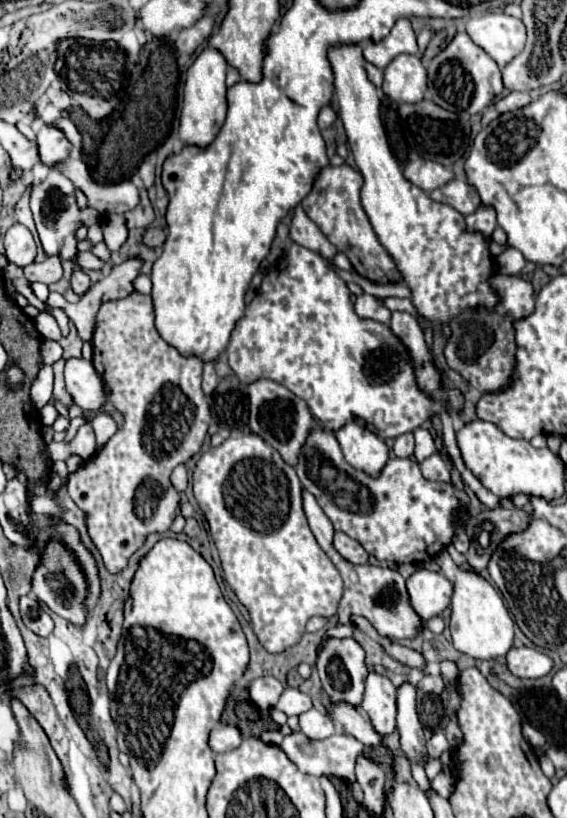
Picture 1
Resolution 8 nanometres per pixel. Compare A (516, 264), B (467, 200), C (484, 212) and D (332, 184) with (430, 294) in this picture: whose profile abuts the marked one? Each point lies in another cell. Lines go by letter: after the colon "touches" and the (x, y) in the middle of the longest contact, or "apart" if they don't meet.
A: touches (497, 265)
B: touches (446, 204)
C: touches (474, 230)
D: touches (372, 226)

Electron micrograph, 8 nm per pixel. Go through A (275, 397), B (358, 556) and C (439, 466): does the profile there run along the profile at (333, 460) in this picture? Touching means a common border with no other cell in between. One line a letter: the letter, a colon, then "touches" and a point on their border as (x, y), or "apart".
A: touches (302, 444)
B: touches (354, 539)
C: touches (429, 479)

